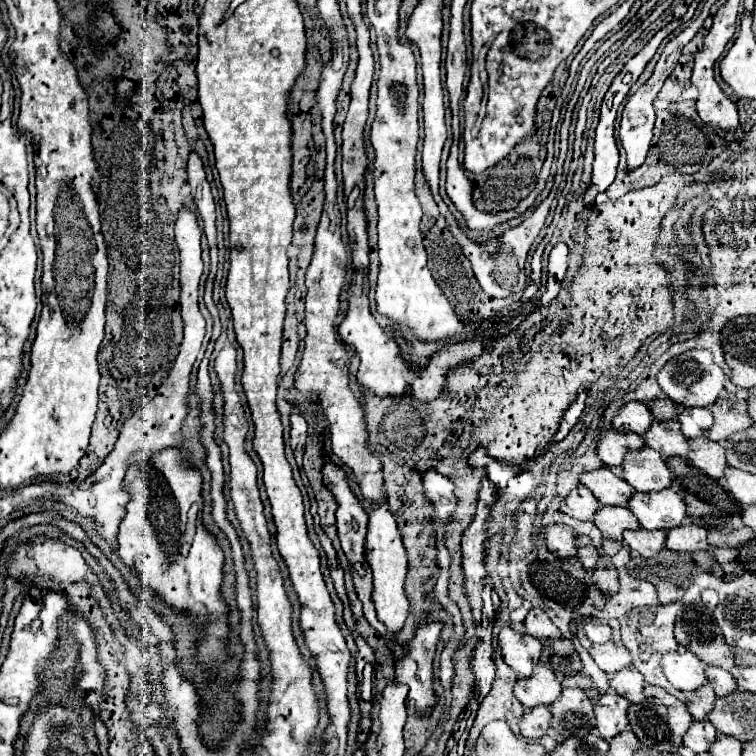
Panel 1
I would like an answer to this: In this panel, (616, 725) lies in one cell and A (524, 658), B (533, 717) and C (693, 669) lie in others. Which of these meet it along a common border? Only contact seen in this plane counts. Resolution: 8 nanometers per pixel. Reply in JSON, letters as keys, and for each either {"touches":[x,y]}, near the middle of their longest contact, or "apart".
{"A":"apart","B":"apart","C":"apart"}

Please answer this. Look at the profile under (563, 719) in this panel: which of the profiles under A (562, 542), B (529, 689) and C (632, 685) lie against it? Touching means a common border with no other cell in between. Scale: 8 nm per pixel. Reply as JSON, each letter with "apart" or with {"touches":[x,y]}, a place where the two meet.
{"A":"apart","B":{"touches":[556,697]},"C":"apart"}

